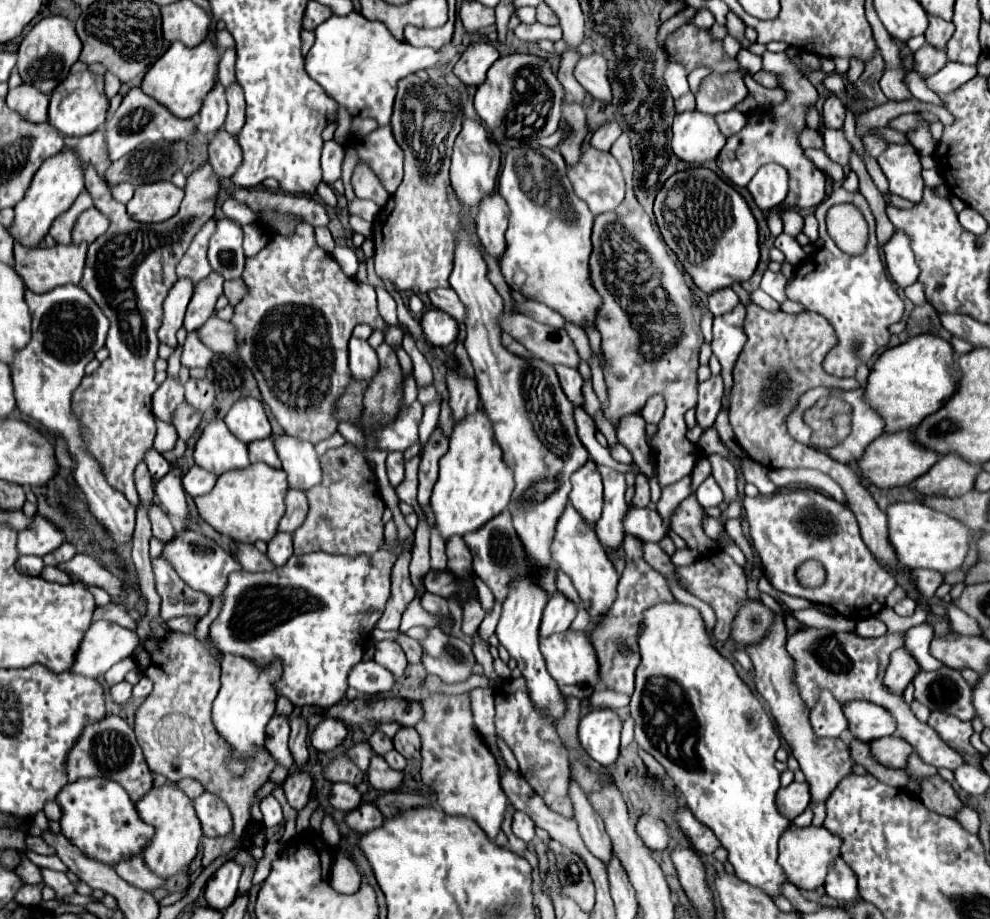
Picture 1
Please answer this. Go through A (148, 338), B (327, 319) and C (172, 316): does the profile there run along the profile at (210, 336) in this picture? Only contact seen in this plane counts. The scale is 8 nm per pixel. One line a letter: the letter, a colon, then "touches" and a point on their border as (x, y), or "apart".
A: apart
B: touches (235, 334)
C: apart

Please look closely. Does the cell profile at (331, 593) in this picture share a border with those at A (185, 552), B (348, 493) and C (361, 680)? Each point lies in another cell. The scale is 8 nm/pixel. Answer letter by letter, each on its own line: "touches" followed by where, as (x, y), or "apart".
A: touches (228, 578)
B: touches (340, 553)
C: touches (350, 672)

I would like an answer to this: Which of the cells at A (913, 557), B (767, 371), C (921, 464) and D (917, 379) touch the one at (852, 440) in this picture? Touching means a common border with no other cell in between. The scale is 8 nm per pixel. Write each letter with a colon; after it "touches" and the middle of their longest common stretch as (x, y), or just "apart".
A: apart
B: touches (833, 458)
C: touches (868, 445)
D: touches (874, 411)

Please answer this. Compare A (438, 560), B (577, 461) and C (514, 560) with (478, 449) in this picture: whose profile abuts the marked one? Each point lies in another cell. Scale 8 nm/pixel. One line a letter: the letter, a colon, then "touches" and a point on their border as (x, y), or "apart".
A: touches (439, 532)
B: touches (502, 451)
C: touches (486, 522)

